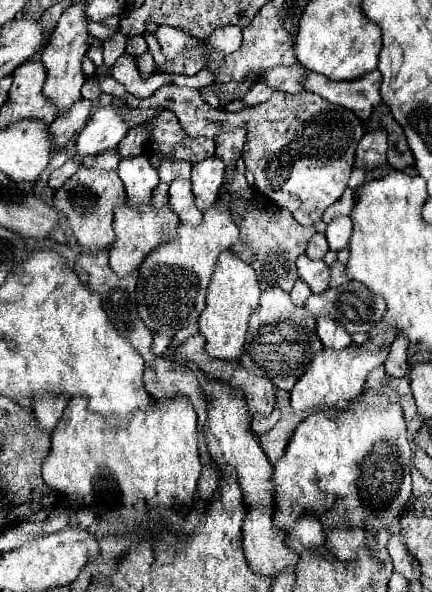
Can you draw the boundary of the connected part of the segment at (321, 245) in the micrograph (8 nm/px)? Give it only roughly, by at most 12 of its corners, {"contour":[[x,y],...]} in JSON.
{"contour":[[314,233],[306,247],[310,259],[322,259],[328,251],[324,233]]}

